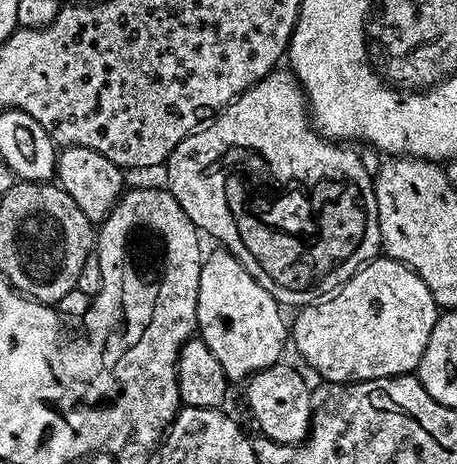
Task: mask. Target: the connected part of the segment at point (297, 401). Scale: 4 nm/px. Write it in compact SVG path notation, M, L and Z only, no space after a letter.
M285 362L271 364L249 376L244 388L248 412L256 419L259 435L283 444L300 444L312 427L312 388L296 368Z

